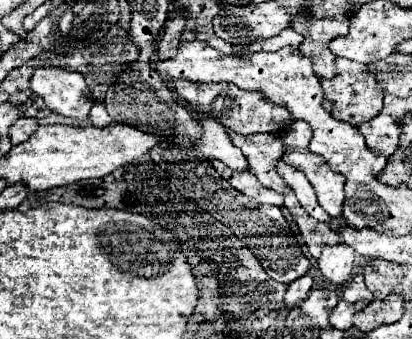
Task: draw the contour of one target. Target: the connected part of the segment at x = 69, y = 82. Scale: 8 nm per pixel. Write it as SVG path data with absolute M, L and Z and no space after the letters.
M35 69L31 77L31 91L41 95L53 113L75 119L85 119L95 103L83 75L67 69Z

